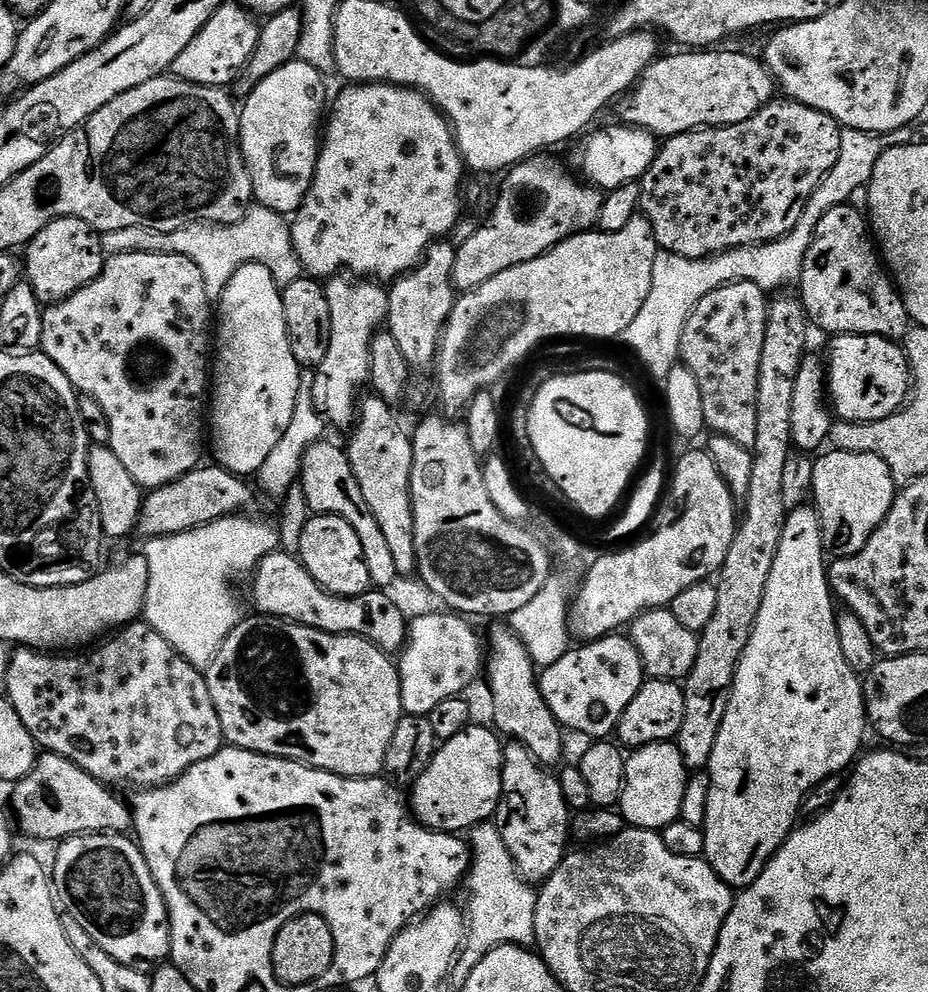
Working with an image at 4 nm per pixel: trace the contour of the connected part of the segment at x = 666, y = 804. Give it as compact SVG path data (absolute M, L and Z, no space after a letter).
M675 743L651 744L635 749L624 762L624 789L618 805L620 815L631 827L663 830L667 824L680 819L689 775Z

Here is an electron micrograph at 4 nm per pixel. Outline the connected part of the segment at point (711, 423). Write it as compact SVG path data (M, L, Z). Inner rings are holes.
M734 282L722 286L718 290L710 290L710 294L706 294L706 298L702 298L702 302L698 302L698 306L694 306L694 310L686 318L686 326L682 330L682 338L680 339L679 363L688 368L690 374L694 374L695 380L698 381L698 391L702 394L702 414L704 415L705 429L709 433L730 438L733 442L738 442L738 446L743 448L752 449L754 438L758 436L758 366L762 364L762 342L766 342L768 301L769 297L761 288L754 286L754 282Z

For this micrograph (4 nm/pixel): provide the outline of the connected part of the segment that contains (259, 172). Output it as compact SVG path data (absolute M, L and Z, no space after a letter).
M295 58L274 70L243 101L240 145L250 170L252 194L259 207L295 214L306 198L322 143L322 121L326 116L324 80L314 66Z

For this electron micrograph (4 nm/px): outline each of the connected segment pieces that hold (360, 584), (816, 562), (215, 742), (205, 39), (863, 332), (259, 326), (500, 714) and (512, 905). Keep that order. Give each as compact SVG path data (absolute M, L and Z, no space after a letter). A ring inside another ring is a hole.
M309 515L306 530L302 530L298 559L304 569L335 596L357 596L373 587L370 570L366 570L366 558L362 554L362 542L358 542L354 526L337 516Z
M801 506L791 509L782 526L782 542L778 542L778 554L774 554L774 566L770 566L770 578L766 578L766 590L762 598L762 606L758 610L758 618L752 627L750 642L741 654L736 667L732 690L728 694L726 714L718 730L718 742L714 742L714 754L710 754L710 762L706 769L706 775L710 778L710 794L703 826L703 859L707 860L708 865L733 890L743 890L758 879L762 870L772 860L773 854L788 841L788 835L797 827L796 815L798 817L801 815L802 805L808 793L818 786L818 782L822 782L822 778L840 776L843 768L847 769L861 755L860 743L864 740L864 731L869 731L870 728L868 711L864 708L864 685L861 677L850 666L850 662L846 662L846 658L842 655L842 645L838 642L836 625L838 608L834 603L832 585L828 583L829 565L826 560L824 564L824 556L826 557L826 549L815 507Z
M147 622L125 624L111 638L97 643L88 651L92 650L93 652L88 652L85 656L76 656L80 654L38 654L35 648L20 646L9 655L8 673L6 674L6 698L14 706L18 718L22 718L22 726L26 726L26 730L30 730L30 734L44 752L53 752L70 762L74 762L79 768L89 772L101 784L109 786L140 784L136 786L146 789L168 784L171 780L177 780L190 765L218 754L218 750L225 747L226 741L222 722L218 718L218 710L214 710L214 702L210 698L207 675L201 669L195 668L186 658L182 658L182 654L178 654L178 650L174 650L174 646L170 646L170 642L166 642L166 638L162 638L162 634L158 634L158 630L154 630Z
M225 2L198 34L194 42L174 58L170 72L177 80L194 82L198 86L227 89L235 84L237 76L247 65L249 58L258 46L261 25L257 17L239 3ZM257 23L257 24L256 24Z
M851 203L834 206L814 230L810 250L804 255L802 274L798 281L798 295L804 305L804 314L813 325L833 336L881 336L887 340L903 341L908 335L910 321L900 289L882 263L882 257L874 243L869 221L865 213L852 208Z
M243 264L234 274L234 278L230 278L226 290L219 298L218 327L214 332L214 379L210 384L210 452L212 448L213 454L216 455L215 463L219 467L225 468L227 472L232 472L241 478L251 477L251 472L252 475L259 473L262 462L266 462L266 458L270 458L274 446L278 446L278 441L282 439L282 434L286 434L286 426L290 426L290 418L294 418L294 406L298 402L301 375L300 364L290 350L290 338L286 330L286 314L282 306L281 285L274 282L274 274L270 274L270 270L266 270L266 266Z
M501 626L486 636L486 648L486 676L488 672L492 716L496 719L495 731L509 741L526 746L526 750L530 750L538 763L545 766L559 765L565 733L554 718L550 706L546 706L544 695L540 692L538 672L526 646L513 634L511 628Z
M492 822L476 825L470 832L470 847L472 866L466 880L466 935L458 953L459 959L478 961L499 944L535 945L538 892L516 869L510 850L506 850L506 842L502 842L499 827Z

